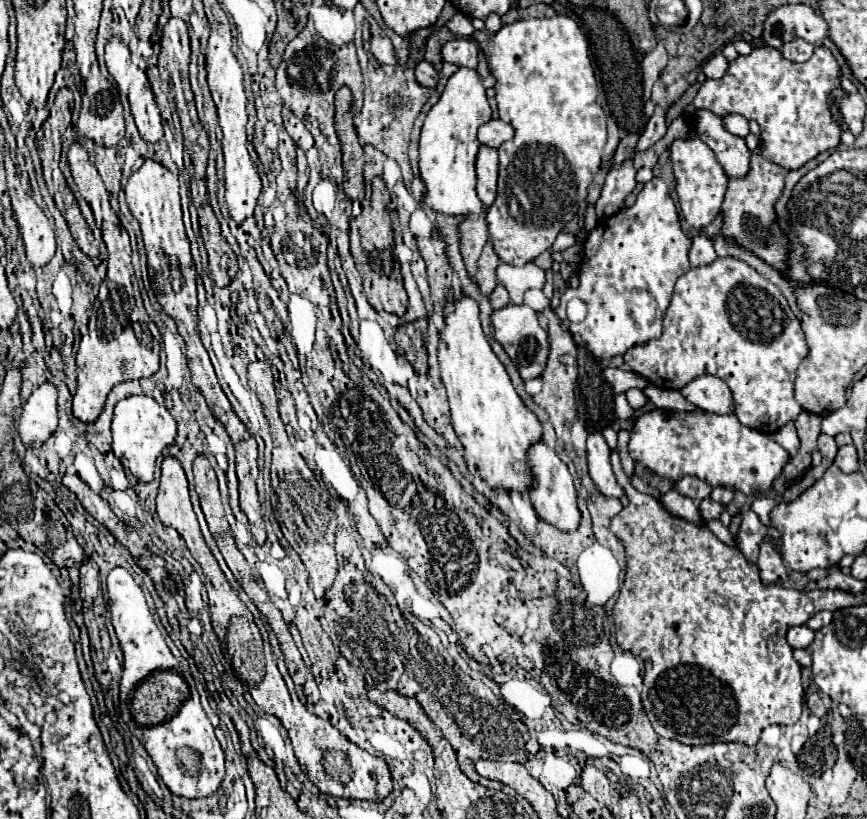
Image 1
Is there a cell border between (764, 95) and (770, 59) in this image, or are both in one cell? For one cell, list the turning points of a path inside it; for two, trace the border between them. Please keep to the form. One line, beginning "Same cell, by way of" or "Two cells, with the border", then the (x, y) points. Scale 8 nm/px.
Same cell, by way of (767, 81)

